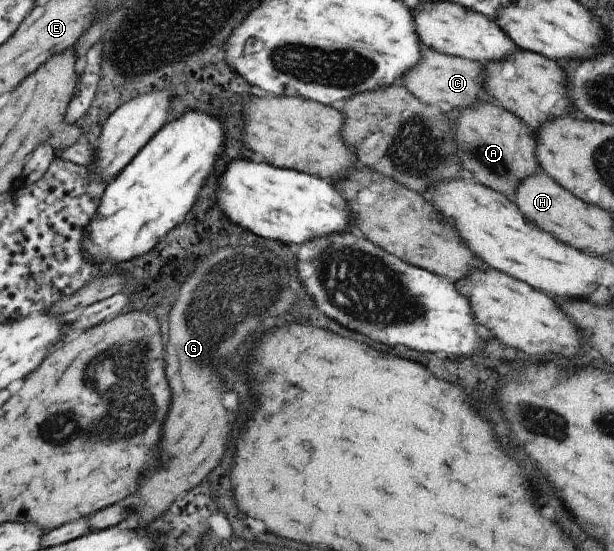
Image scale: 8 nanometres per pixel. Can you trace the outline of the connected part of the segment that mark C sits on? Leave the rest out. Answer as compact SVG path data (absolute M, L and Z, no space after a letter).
M422 44L419 61L402 75L400 83L423 103L459 109L489 98L482 86L481 74L480 62L447 55Z

